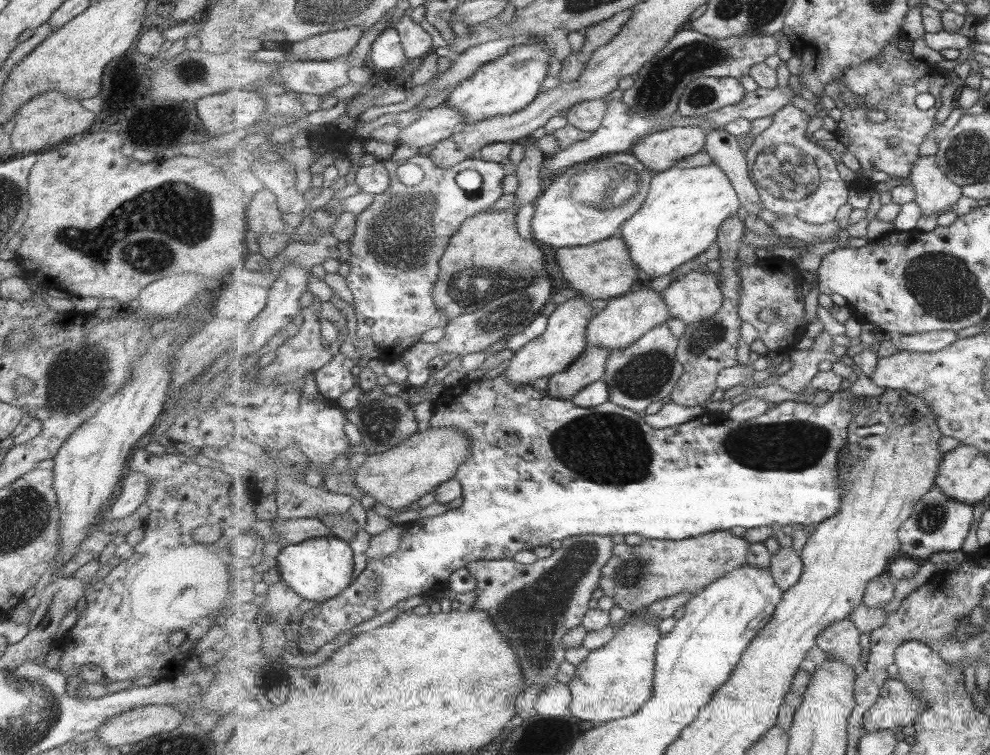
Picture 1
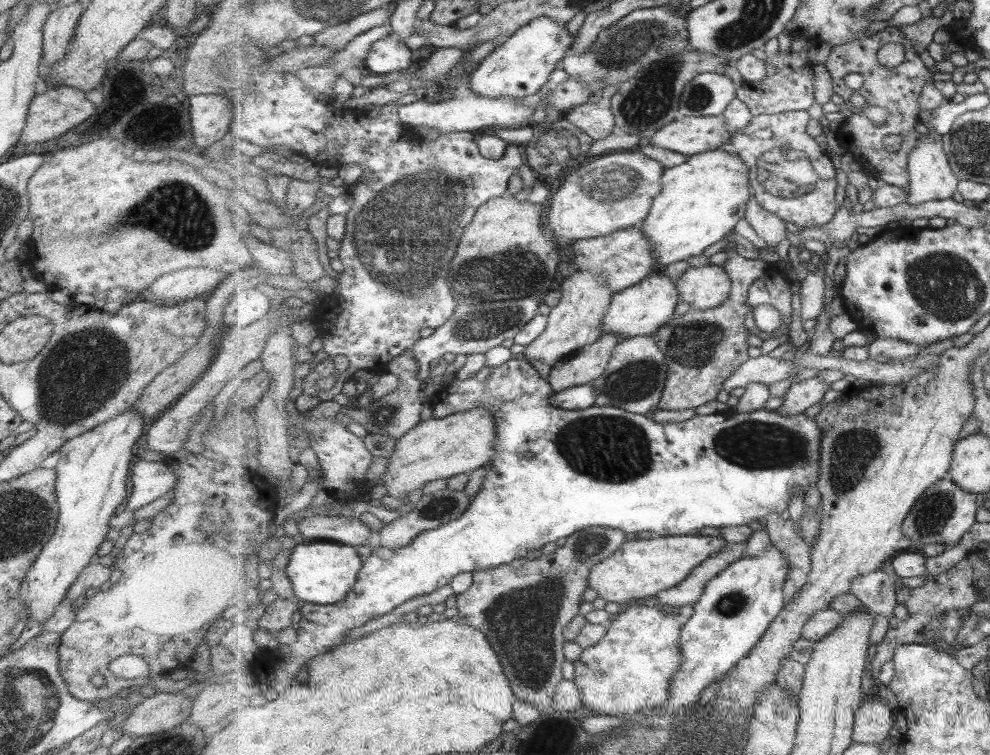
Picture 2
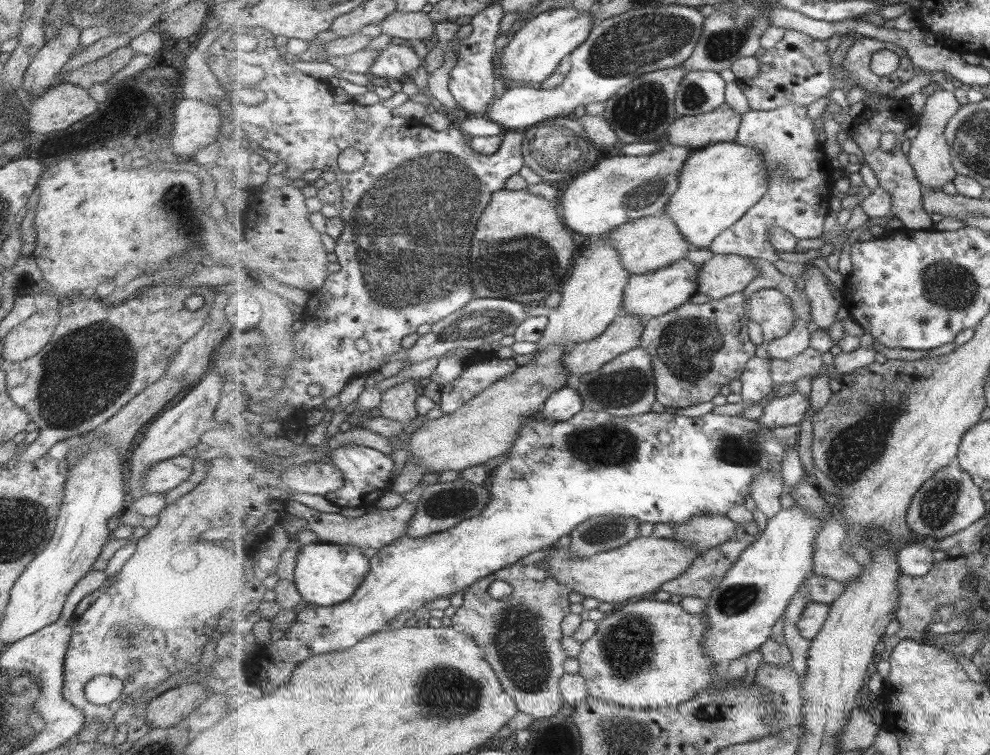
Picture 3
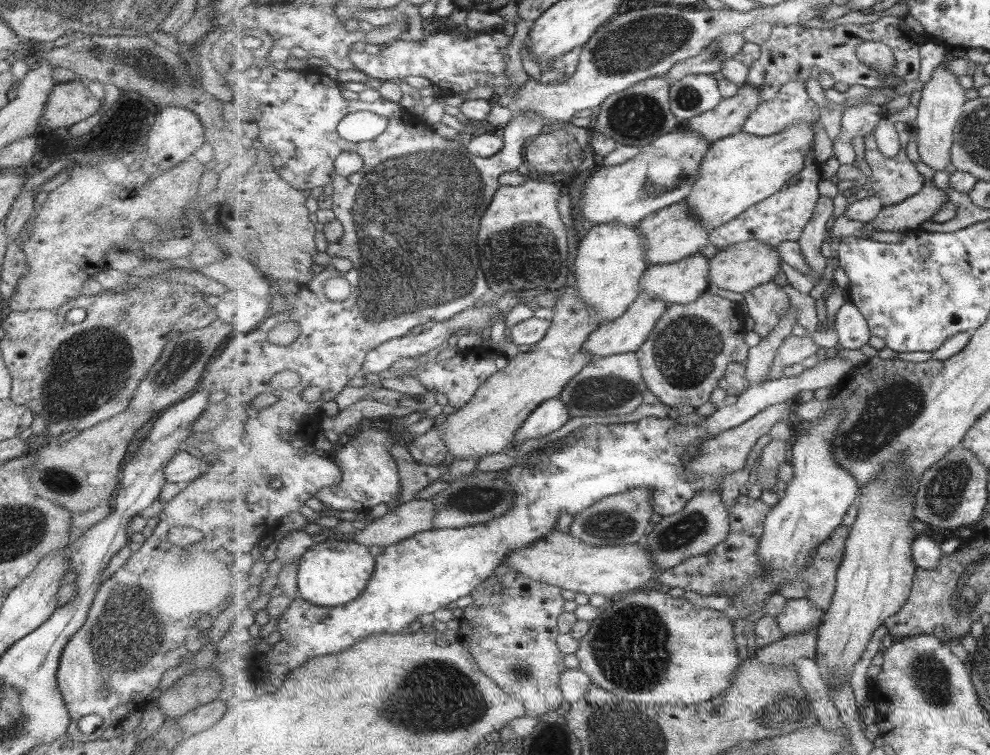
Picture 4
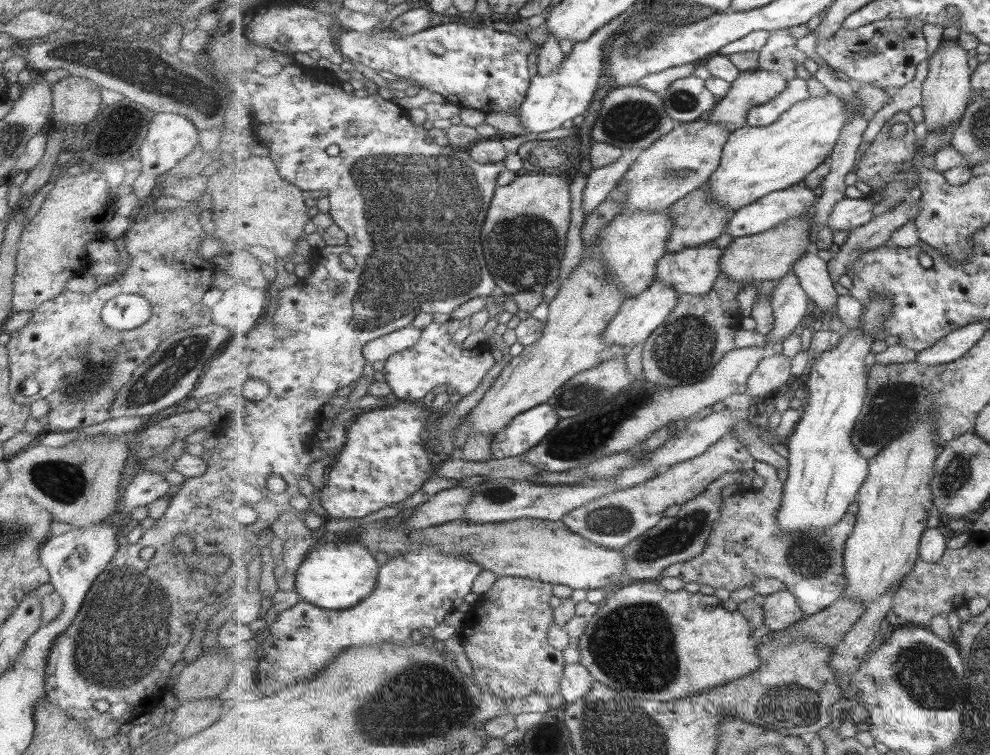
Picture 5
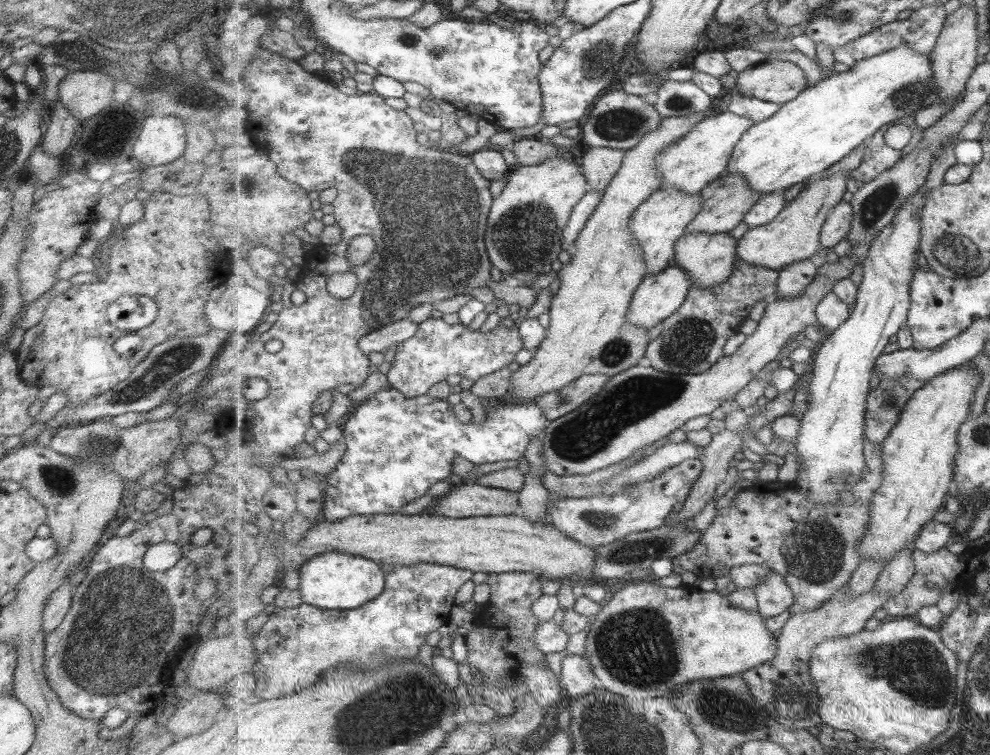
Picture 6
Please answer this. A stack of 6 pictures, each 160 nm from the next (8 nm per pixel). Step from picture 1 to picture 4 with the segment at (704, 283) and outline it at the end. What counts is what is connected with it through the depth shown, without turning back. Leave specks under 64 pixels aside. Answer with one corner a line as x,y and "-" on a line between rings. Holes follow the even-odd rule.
755,239
751,242
739,242
739,244
725,248
725,250
718,251
710,260
711,282
719,289
743,295
753,288
771,282
781,272
782,262
783,259
775,246
763,244

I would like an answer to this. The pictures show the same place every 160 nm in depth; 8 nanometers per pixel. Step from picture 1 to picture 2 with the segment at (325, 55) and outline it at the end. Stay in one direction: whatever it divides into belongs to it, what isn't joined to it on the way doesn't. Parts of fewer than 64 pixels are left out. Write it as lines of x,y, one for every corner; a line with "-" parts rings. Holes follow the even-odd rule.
387,4
381,8
360,14
350,21
327,27
315,36
314,41
317,46
325,46
332,49
345,51
345,48
357,36
375,29
376,26
383,26
392,20
392,5

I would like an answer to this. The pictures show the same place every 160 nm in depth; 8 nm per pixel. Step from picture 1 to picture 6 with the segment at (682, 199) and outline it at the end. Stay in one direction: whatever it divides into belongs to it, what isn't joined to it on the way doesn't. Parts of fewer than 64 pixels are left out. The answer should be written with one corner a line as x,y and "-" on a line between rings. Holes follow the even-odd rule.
901,43
897,48
864,58
848,71
833,74
816,85
809,86
799,96
782,105
777,114
769,120
756,123
745,133
732,154
728,172
743,175
756,193
763,195
791,188
793,184
814,180
825,174
833,164
847,158
853,150
865,145
877,132
900,118
939,104
940,90
933,80
936,72
930,54
916,51
909,43

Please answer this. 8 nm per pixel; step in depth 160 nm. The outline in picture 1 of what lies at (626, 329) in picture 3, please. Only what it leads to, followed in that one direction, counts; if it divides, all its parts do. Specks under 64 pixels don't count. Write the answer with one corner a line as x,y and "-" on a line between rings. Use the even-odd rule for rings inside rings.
589,344
568,370
549,378
548,393
553,398
571,400
585,387
601,381
607,371
610,349

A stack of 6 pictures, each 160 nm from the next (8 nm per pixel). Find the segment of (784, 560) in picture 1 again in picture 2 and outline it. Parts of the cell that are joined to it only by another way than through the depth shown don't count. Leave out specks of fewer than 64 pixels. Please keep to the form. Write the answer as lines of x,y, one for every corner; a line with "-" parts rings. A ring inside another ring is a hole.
771,512
765,519
765,526
770,532
772,543
788,556
791,572
785,585
784,595
786,603
794,602
794,598
809,582
812,571
812,549
798,533
793,520
783,520
779,512

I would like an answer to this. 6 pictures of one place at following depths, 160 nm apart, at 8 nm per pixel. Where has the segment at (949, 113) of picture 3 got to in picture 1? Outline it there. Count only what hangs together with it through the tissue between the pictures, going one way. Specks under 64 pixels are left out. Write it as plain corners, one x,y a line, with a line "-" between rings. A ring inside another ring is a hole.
936,155
919,157
912,168
910,180
912,182
911,187
917,193
914,201
923,209
924,215
935,214
949,208
949,206
955,207
963,195
962,186
954,183
949,175
941,170

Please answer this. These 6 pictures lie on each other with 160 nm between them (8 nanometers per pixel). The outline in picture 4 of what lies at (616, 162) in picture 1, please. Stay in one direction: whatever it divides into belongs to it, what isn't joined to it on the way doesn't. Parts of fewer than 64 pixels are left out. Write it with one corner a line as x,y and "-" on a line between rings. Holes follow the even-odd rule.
681,127
642,147
633,160
619,166
603,166
587,179
581,191
582,217
593,226
613,222
639,226
649,214
680,203
696,188
702,162
712,143
704,134

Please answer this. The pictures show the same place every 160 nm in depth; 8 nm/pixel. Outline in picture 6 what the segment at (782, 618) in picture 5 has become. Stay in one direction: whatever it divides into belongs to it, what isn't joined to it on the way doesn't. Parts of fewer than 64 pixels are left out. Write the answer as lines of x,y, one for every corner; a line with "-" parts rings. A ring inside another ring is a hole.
771,571
755,588
758,600
758,612
764,618
779,616
789,611
796,601
796,595
782,574

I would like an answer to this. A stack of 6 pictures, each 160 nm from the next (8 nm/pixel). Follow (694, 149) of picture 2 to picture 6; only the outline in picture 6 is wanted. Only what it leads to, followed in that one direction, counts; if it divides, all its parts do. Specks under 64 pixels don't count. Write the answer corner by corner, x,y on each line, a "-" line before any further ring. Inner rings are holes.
780,59
767,60
739,73
736,86
747,97
781,105
795,100
808,87
808,76
803,68

